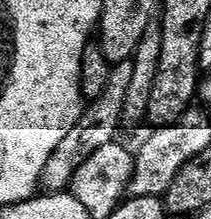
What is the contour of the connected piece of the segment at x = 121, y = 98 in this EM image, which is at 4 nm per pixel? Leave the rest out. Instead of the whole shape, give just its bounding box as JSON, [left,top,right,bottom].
[39,60,133,191]

